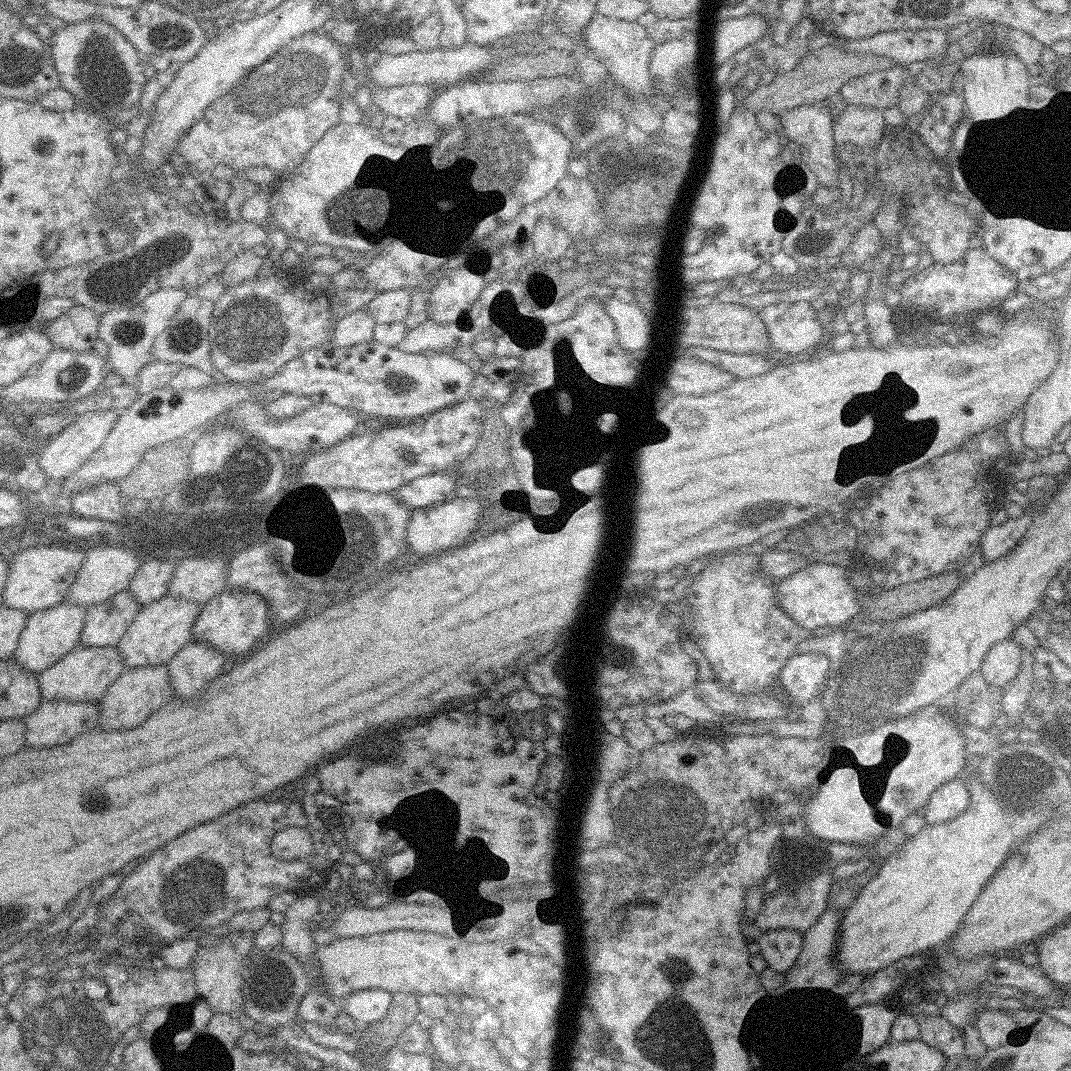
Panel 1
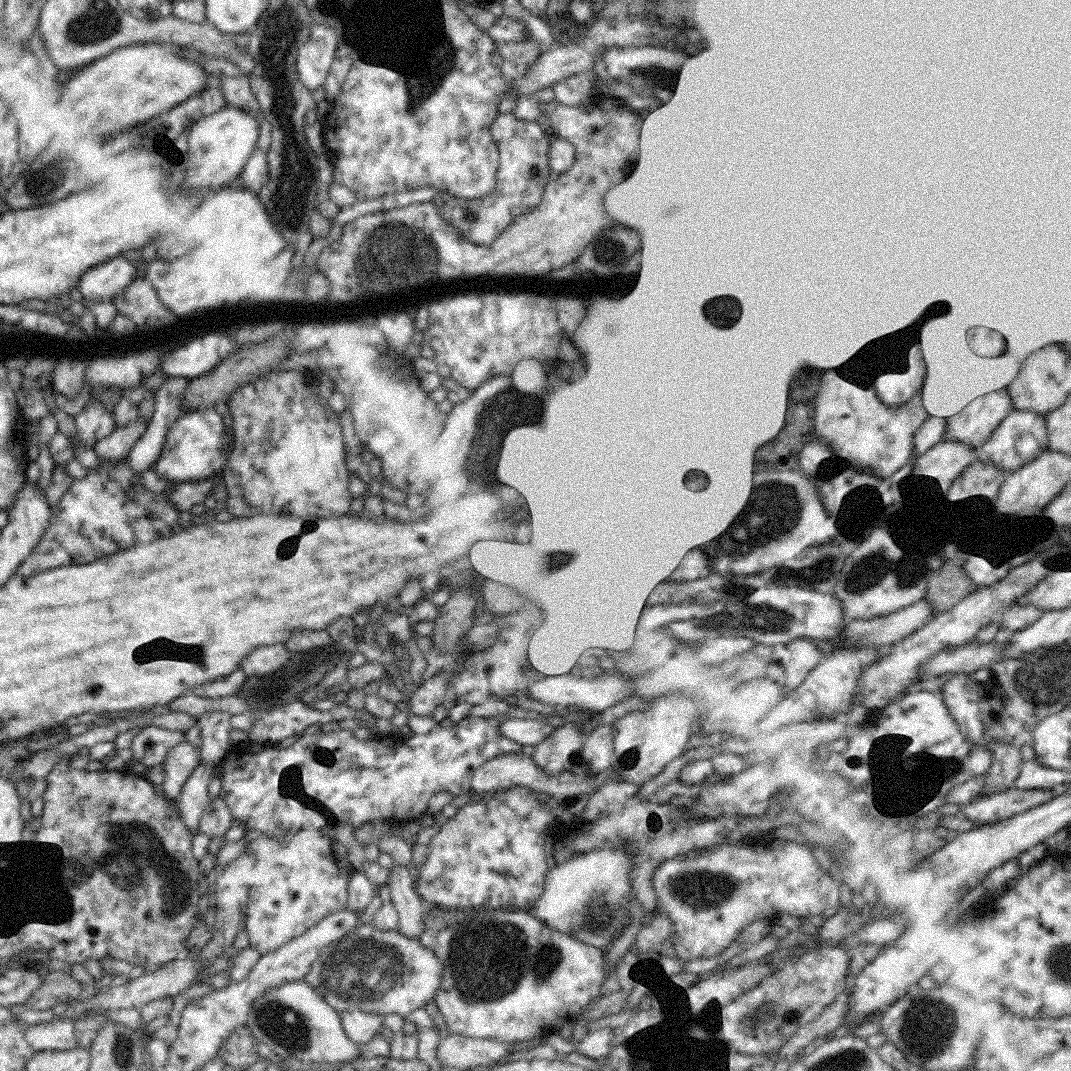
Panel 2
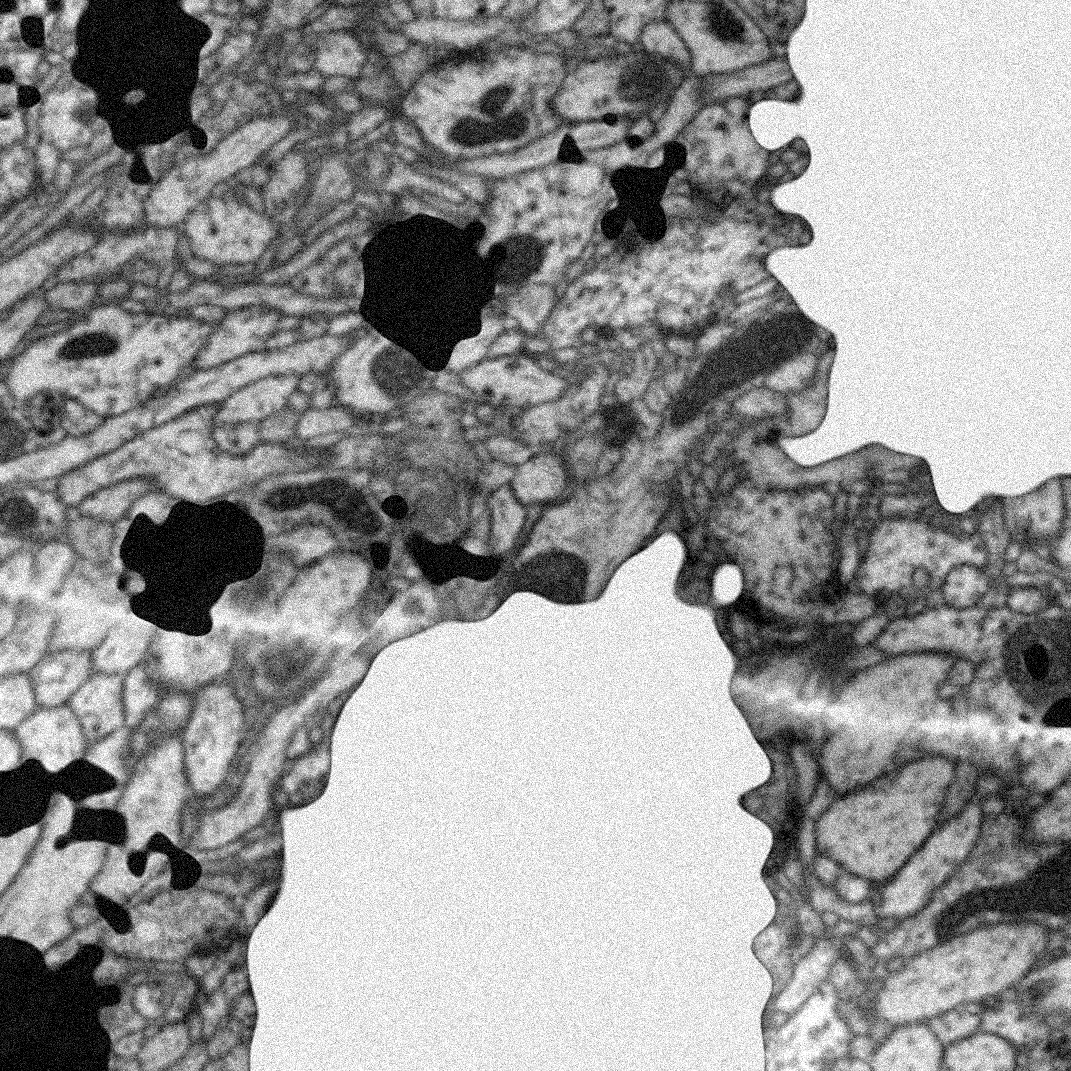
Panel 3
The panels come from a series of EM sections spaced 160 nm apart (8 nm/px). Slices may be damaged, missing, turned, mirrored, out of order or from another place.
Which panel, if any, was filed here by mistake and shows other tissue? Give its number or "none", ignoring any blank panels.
none

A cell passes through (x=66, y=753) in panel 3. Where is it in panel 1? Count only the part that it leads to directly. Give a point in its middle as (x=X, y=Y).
(x=84, y=675)

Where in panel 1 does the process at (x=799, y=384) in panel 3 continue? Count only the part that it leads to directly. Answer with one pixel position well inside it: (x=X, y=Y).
(x=690, y=376)

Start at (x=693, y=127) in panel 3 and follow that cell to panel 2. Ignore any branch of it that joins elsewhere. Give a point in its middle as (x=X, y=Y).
(x=331, y=788)

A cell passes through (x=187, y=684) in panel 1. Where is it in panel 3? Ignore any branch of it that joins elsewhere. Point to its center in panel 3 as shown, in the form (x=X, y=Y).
(x=147, y=825)

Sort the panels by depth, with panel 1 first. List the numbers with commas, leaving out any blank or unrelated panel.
1, 2, 3

